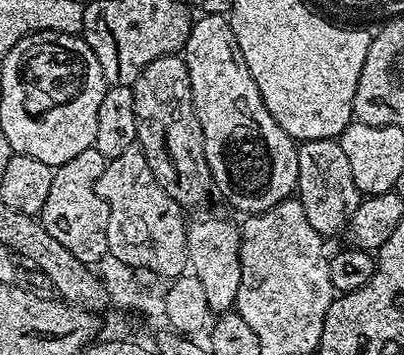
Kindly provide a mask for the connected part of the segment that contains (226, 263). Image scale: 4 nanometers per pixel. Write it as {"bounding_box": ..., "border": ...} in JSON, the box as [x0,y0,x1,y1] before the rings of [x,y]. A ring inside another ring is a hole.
{"bounding_box":[185,217,242,314],"border":[[[205,217],[202,221],[190,220],[185,234],[191,273],[199,279],[199,283],[203,283],[210,314],[230,312],[236,303],[240,281],[242,235],[238,222],[228,221],[225,217]]]}

